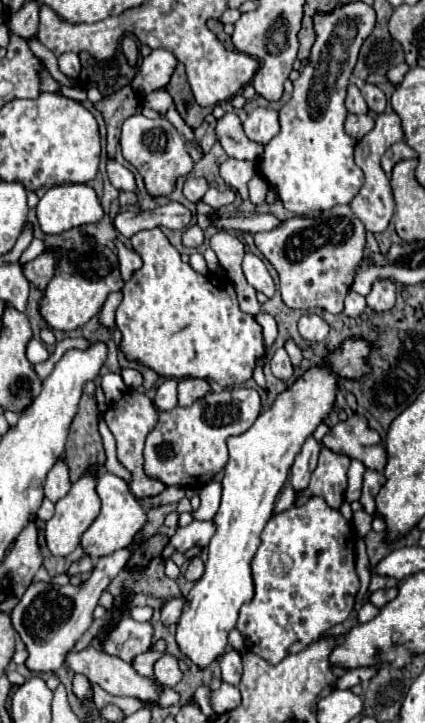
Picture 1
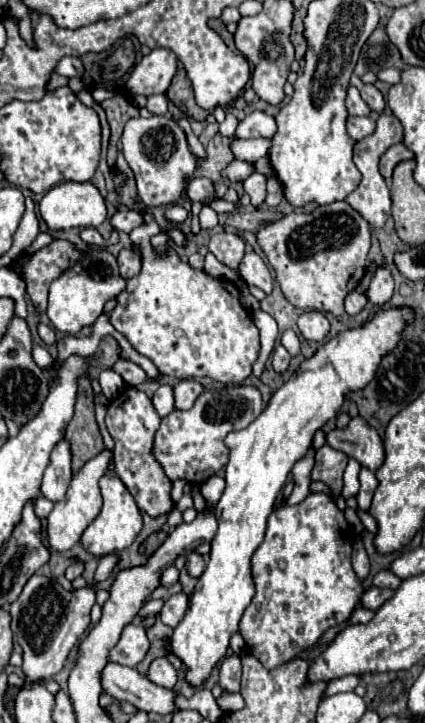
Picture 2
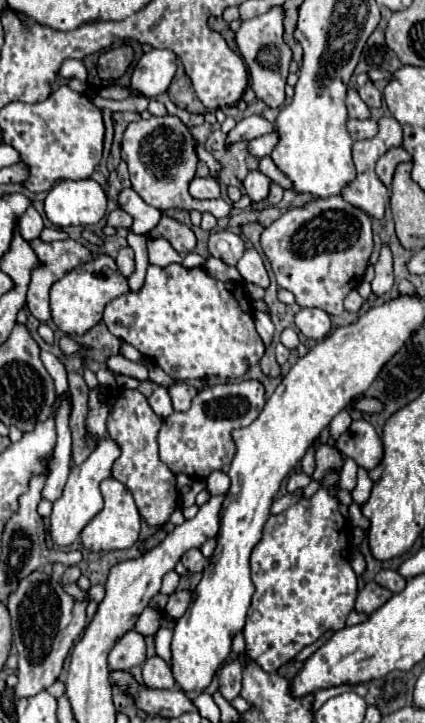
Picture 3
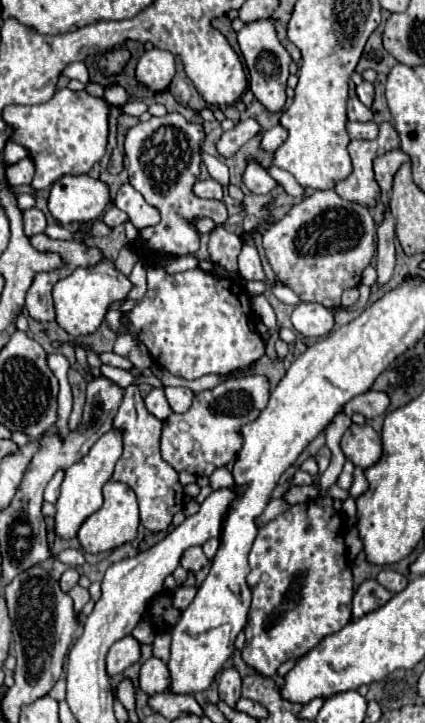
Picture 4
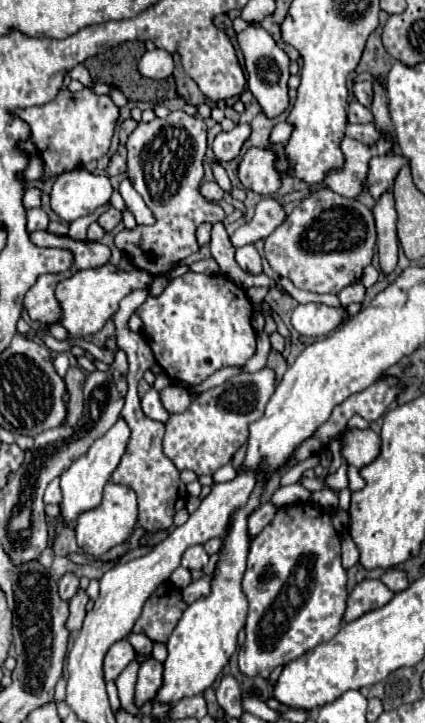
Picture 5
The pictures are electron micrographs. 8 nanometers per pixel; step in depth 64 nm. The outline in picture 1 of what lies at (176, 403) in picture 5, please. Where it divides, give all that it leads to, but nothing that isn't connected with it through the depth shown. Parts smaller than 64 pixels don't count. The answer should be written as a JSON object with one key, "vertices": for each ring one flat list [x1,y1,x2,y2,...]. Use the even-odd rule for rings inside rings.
{"vertices":[[182,380,178,384,178,404,180,406,192,406,198,398,206,396,210,392,210,384,206,380]]}

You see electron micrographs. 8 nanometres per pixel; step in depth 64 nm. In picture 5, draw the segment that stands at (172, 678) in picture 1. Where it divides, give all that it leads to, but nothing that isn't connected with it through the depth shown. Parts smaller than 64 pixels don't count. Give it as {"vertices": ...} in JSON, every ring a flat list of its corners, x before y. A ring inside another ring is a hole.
{"vertices":[[148,658,144,664,140,664,138,684,136,684,136,704,138,706,142,706,146,700,152,700,156,692,160,690,162,670,164,666,154,658]]}

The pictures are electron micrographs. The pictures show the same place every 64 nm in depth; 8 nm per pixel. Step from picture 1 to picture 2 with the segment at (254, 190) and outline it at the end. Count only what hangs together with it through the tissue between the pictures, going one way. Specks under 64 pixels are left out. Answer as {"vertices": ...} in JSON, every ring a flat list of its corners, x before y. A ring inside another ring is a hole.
{"vertices":[[254,172,248,180,244,180,244,192,252,198,252,206,262,206,266,196,266,176]]}

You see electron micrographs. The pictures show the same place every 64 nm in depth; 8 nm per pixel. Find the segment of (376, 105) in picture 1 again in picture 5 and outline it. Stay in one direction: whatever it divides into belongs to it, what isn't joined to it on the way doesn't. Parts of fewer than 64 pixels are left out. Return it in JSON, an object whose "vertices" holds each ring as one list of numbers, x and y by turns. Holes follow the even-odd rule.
{"vertices":[[356,82,354,84,354,96,360,104,370,108,370,104,372,104,372,82]]}

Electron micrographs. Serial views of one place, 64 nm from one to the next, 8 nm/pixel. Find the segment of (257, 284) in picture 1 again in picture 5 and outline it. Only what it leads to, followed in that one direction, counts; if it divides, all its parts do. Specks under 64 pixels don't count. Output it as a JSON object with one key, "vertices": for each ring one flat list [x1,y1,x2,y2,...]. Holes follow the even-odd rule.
{"vertices":[[242,246,236,250,236,262,240,264,242,270,250,272,250,274,262,274,262,262,260,262,260,254,254,246]]}

